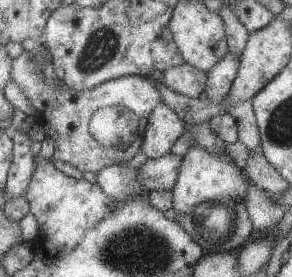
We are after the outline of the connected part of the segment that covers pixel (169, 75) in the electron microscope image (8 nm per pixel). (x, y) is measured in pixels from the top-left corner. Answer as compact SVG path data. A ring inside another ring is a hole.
M188 63L166 69L162 74L161 82L174 92L197 98L204 91L206 73L195 69Z

